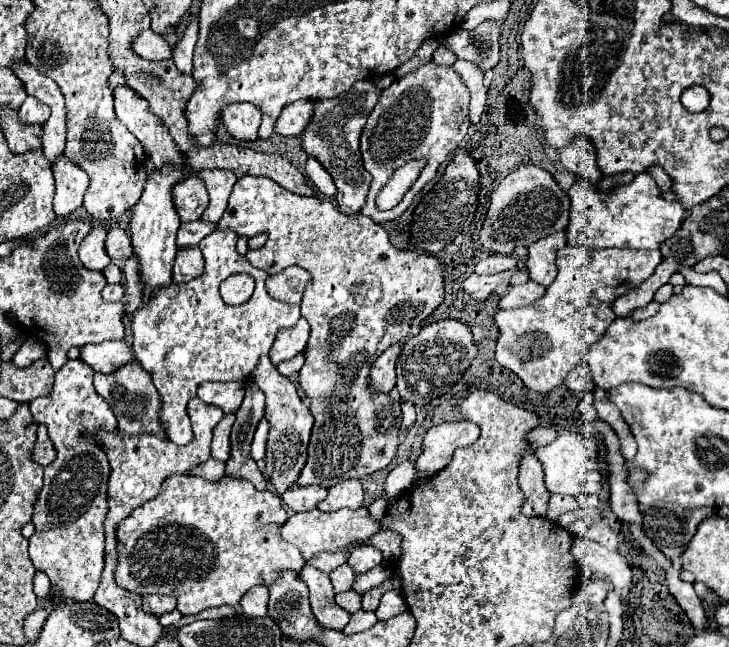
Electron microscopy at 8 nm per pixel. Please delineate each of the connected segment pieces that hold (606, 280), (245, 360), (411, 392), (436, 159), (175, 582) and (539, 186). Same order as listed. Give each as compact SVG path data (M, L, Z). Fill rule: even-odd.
M562 247L556 255L558 277L532 305L516 309L500 309L494 315L498 329L496 361L514 371L522 383L534 393L548 393L558 387L564 377L580 363L582 345L596 343L616 319L612 301L638 287L660 265L662 253L636 249L586 249Z
M216 229L214 233L204 237L200 241L200 251L204 253L204 261L206 261L204 273L200 277L188 281L188 283L180 283L180 285L172 283L168 287L158 289L148 299L148 303L142 309L138 309L132 317L134 357L140 361L140 365L154 379L154 385L156 385L158 395L162 399L162 411L158 413L158 421L160 421L166 437L170 441L174 441L176 445L184 445L192 439L192 427L190 427L190 419L186 413L186 403L192 397L196 397L198 385L204 381L246 381L248 375L252 373L252 369L256 367L258 359L262 355L268 355L278 329L292 327L300 319L300 307L298 305L280 303L264 291L264 281L268 275L264 271L252 267L246 257L236 253L236 241L238 241L238 235L232 229ZM234 273L252 275L256 281L256 289L254 289L254 295L250 297L248 303L230 307L222 301L218 285Z
M446 319L422 327L418 335L408 337L402 343L402 351L396 361L396 389L400 393L400 403L410 401L416 407L424 407L432 399L450 391L470 367L472 359L476 357L476 351L478 349L472 343L470 329L460 321Z
M434 61L424 63L418 69L410 71L408 75L396 79L392 87L380 93L378 103L368 115L368 121L360 137L362 161L368 173L372 175L366 203L360 209L362 215L370 217L376 223L386 223L386 221L398 219L410 207L416 193L434 179L434 175L438 173L438 167L448 159L448 153L452 153L464 139L470 127L468 101L470 101L468 87L462 83L460 75L452 67L442 67L442 65L436 65ZM412 159L426 159L428 165L422 169L422 175L412 185L412 189L404 195L400 205L396 205L390 211L380 211L374 203L378 191L386 185L394 169L398 169L400 165Z
M172 475L162 483L160 493L136 507L118 527L118 565L114 581L126 591L148 595L174 595L182 615L196 615L208 607L234 605L240 607L242 595L254 585L274 583L282 571L300 571L304 559L298 547L280 537L280 527L288 519L280 497L272 491L256 491L244 479L206 481L192 475Z
M524 165L512 171L492 193L488 217L480 231L480 243L492 253L512 253L516 247L528 247L530 243L564 231L568 225L570 199L554 181L554 177L534 165Z

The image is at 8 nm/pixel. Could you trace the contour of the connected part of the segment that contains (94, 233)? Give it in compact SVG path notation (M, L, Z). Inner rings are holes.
M94 227L80 243L80 249L78 249L78 257L80 257L80 263L86 267L86 269L92 269L92 271L102 271L110 259L104 251L104 235L106 235L106 229L104 227Z

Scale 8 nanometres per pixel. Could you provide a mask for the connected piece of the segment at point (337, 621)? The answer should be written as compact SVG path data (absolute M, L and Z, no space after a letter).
M306 565L300 571L300 575L310 589L310 605L312 605L312 613L314 613L316 621L322 627L342 631L350 621L350 613L340 609L334 603L334 591L332 591L332 583L330 583L328 575L310 565Z

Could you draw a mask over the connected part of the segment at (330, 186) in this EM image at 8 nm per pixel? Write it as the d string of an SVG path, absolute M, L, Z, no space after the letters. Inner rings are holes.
M308 157L308 163L306 163L306 175L308 179L314 183L314 187L318 187L320 193L332 197L336 193L336 185L332 183L332 177L324 171L324 167L320 167L320 163L316 163L316 159Z

